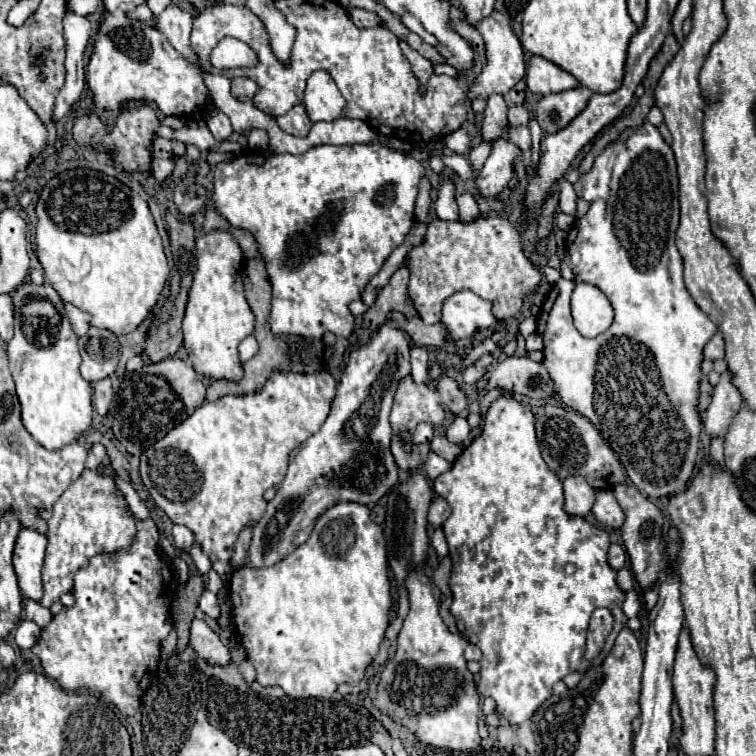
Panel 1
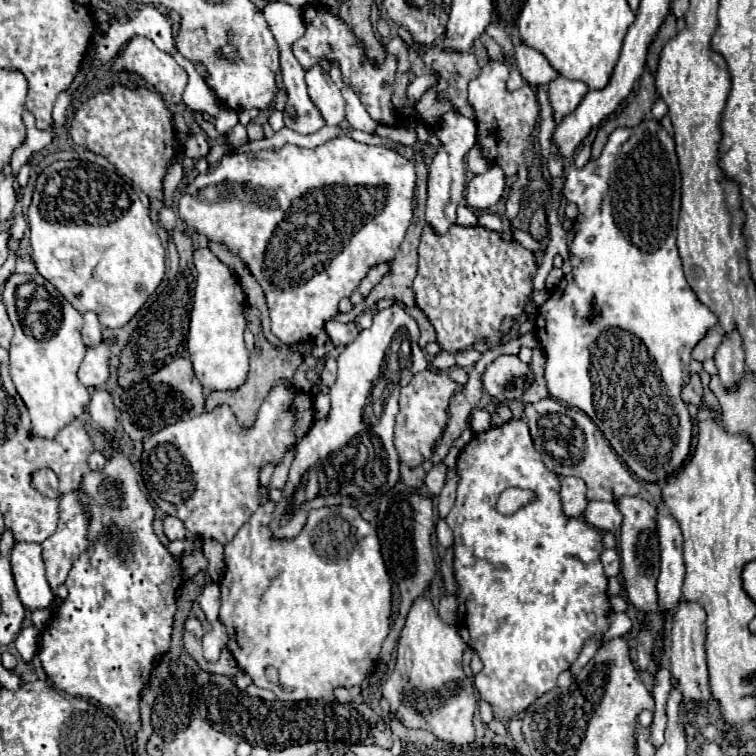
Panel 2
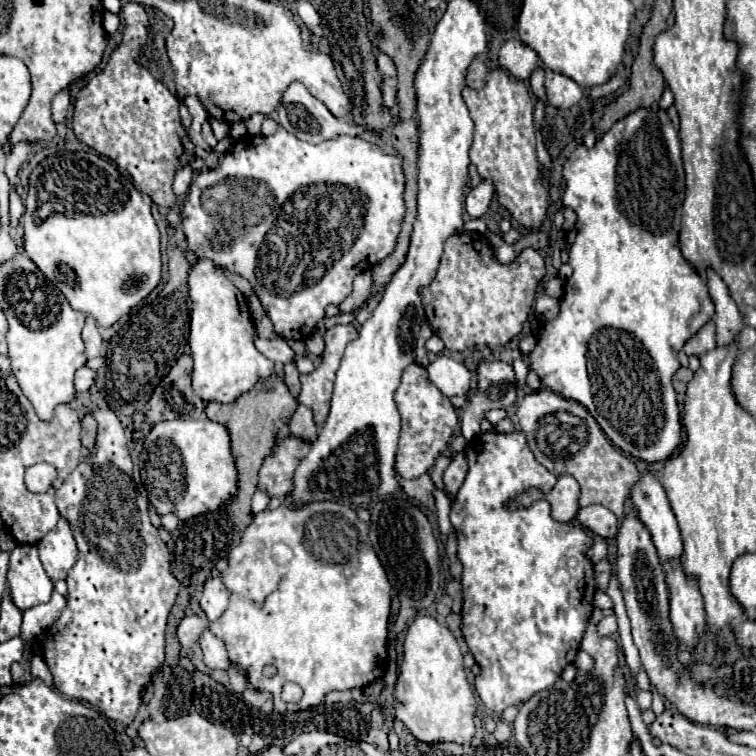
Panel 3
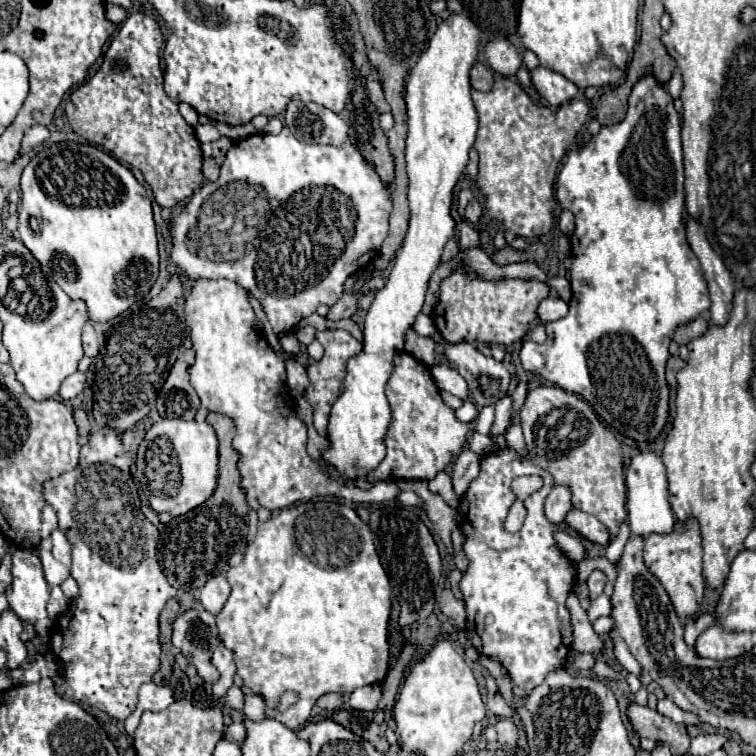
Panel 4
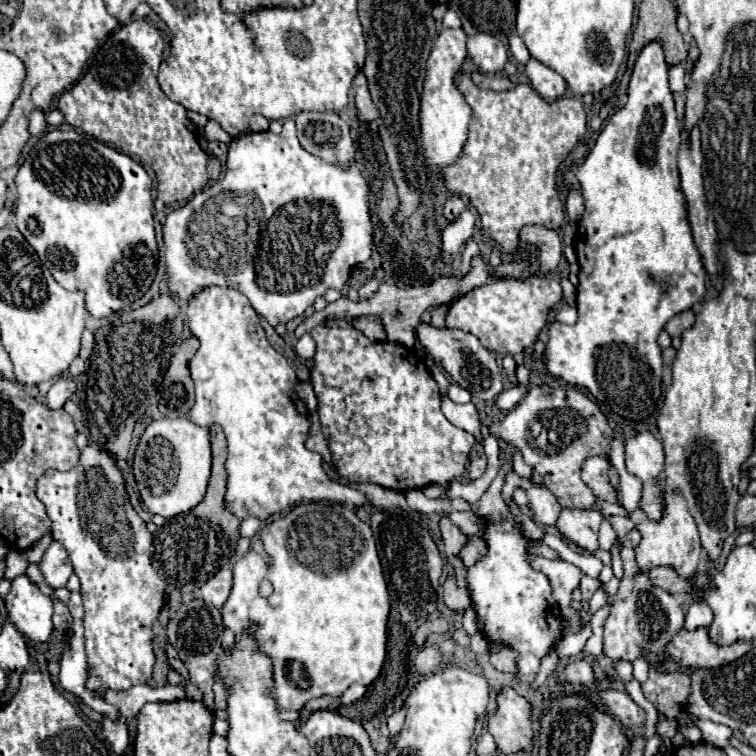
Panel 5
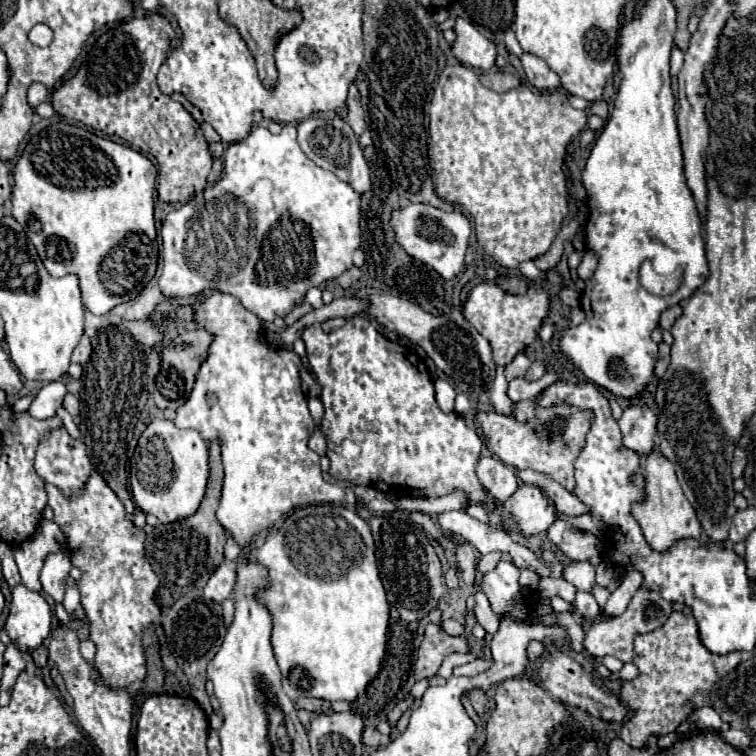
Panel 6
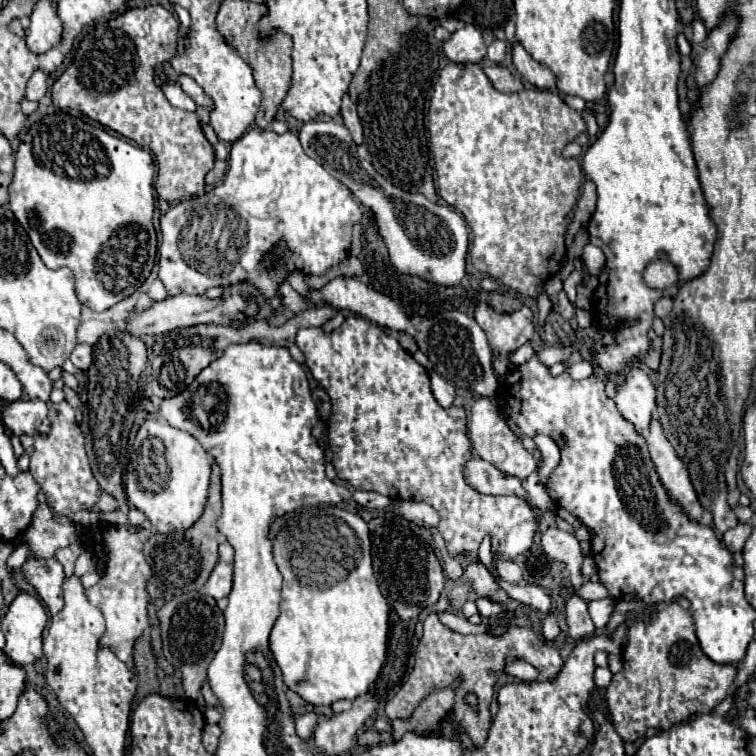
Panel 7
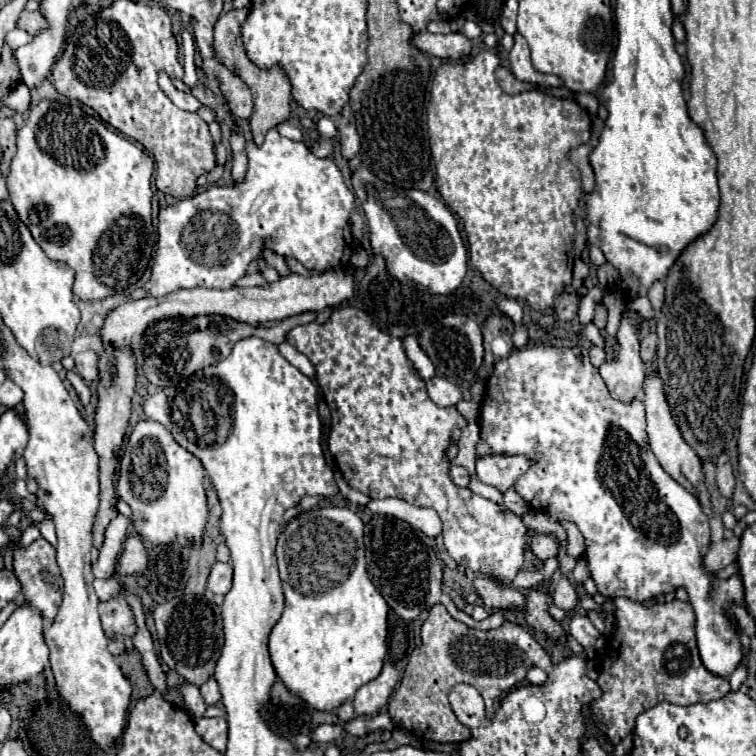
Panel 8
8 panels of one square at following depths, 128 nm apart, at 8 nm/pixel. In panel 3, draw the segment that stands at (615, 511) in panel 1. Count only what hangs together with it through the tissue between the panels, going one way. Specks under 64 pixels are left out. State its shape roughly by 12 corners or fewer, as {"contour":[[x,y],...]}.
{"contour":[[604,506],[580,508],[576,518],[594,534],[618,534],[618,518]]}

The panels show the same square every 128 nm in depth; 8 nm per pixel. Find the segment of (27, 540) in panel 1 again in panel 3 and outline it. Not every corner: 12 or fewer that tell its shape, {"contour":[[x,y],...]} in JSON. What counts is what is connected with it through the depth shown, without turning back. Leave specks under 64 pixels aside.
{"contour":[[36,546],[10,552],[8,590],[22,612],[50,600],[54,584]]}

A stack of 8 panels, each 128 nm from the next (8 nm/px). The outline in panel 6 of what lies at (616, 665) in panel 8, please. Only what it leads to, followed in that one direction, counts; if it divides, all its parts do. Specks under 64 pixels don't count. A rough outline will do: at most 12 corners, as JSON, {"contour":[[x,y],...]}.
{"contour":[[672,612],[634,640],[620,738],[642,748],[708,706],[740,652],[710,652]]}

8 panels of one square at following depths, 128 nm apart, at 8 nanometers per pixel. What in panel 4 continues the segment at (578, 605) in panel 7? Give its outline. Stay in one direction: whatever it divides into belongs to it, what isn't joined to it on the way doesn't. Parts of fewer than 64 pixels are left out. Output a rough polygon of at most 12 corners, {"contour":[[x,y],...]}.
{"contour":[[594,570],[588,576],[590,598],[602,594],[606,574]]}

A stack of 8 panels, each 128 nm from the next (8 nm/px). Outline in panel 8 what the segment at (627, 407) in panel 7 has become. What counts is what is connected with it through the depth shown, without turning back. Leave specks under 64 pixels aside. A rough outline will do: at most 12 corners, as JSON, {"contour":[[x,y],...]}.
{"contour":[[624,314],[620,360],[598,368],[614,400],[644,394],[646,364],[638,356],[638,314]]}

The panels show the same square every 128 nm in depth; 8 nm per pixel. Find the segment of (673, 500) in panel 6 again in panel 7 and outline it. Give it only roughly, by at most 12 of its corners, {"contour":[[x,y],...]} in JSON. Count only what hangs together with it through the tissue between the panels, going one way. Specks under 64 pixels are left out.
{"contour":[[658,420],[644,438],[664,490],[690,520],[702,516],[688,470]]}

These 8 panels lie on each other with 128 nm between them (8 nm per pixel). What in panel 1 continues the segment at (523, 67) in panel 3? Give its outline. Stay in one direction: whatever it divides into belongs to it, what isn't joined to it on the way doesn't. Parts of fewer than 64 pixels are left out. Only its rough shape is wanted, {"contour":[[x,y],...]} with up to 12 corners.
{"contour":[[542,56],[530,58],[526,84],[548,96],[580,86],[570,72]]}

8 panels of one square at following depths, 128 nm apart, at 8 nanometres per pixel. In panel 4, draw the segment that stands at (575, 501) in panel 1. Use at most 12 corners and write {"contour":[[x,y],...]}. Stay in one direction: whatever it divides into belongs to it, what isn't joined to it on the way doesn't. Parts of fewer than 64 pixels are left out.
{"contour":[[554,486],[544,512],[554,524],[562,524],[572,510],[568,486]]}

